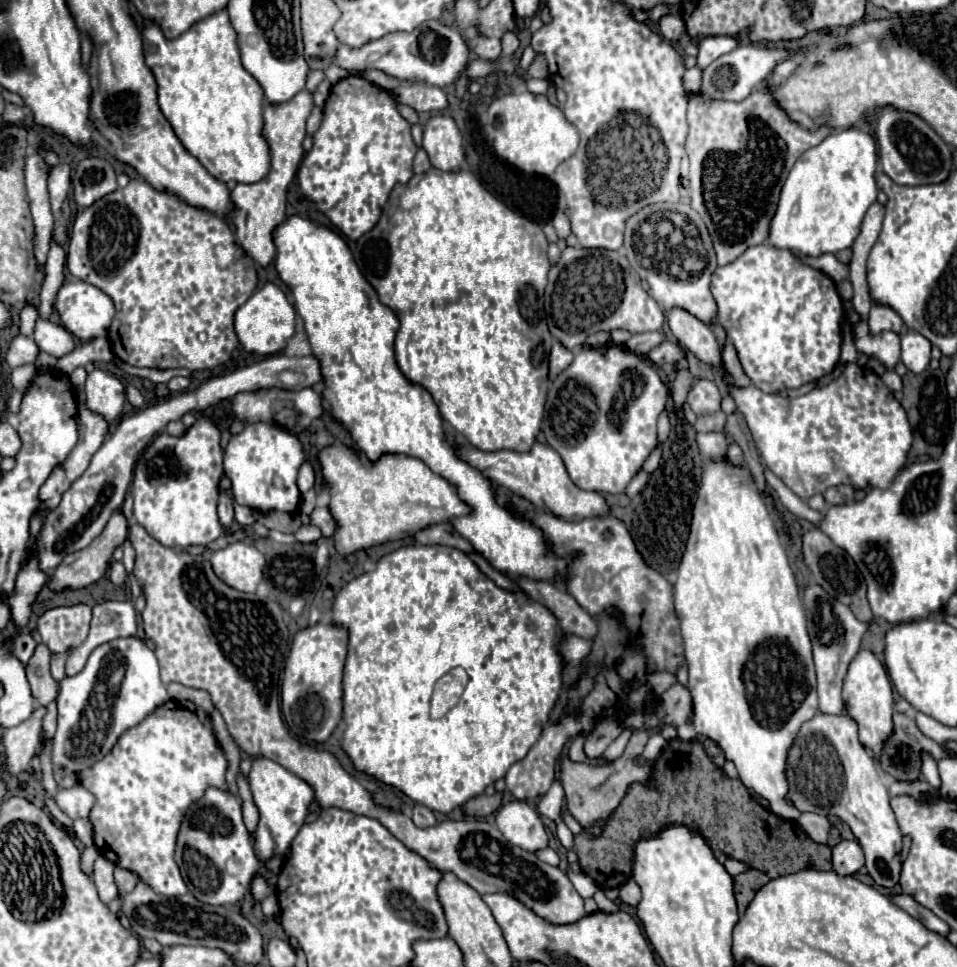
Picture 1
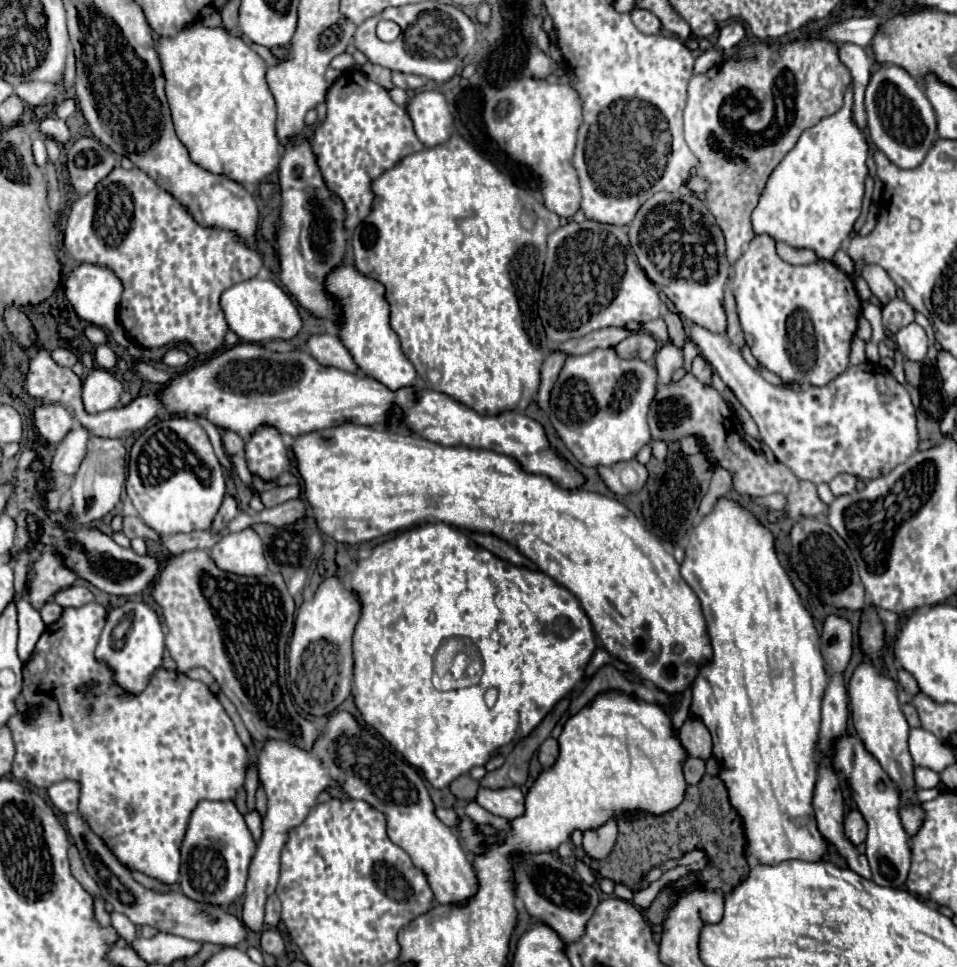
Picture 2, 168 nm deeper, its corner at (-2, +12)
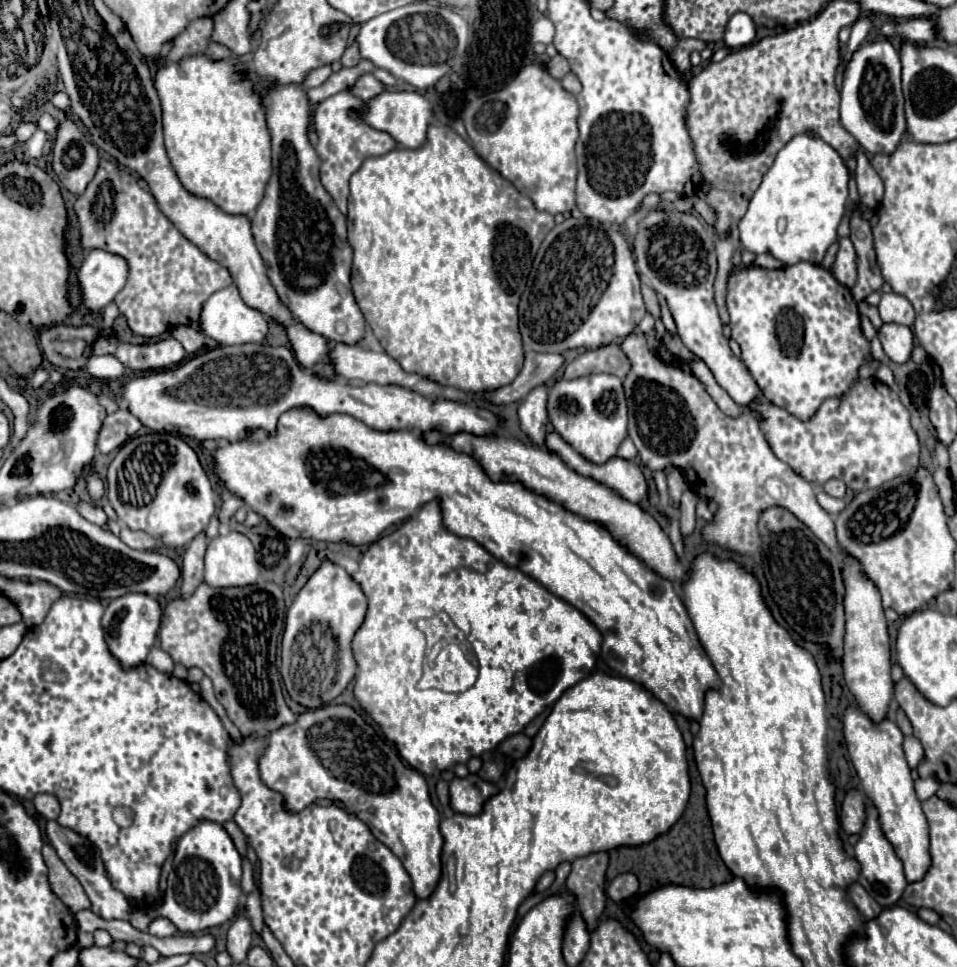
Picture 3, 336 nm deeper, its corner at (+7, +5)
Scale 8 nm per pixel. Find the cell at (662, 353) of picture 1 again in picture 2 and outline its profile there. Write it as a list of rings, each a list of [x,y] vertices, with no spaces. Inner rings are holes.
[[[640,330],[640,332],[634,332],[632,336],[628,336],[626,340],[622,340],[616,346],[616,352],[620,356],[638,356],[646,362],[652,362],[656,356],[656,340],[650,334],[646,334],[644,330]]]

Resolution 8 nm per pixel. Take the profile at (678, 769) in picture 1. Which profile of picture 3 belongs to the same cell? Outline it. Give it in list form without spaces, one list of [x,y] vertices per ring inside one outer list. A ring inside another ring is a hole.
[[[697,775],[691,777],[693,789],[689,797],[687,813],[671,827],[669,833],[657,837],[655,841],[641,845],[641,847],[621,847],[611,851],[611,863],[607,871],[607,881],[611,881],[619,873],[637,873],[641,883],[681,883],[689,887],[713,887],[733,879],[731,871],[721,861],[717,847],[713,843],[713,829],[705,807],[705,787]],[[655,865],[655,869],[653,869]]]

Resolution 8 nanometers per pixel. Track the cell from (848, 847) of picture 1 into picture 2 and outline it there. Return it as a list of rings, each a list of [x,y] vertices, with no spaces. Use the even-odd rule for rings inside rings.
[[[854,810],[854,812],[850,812],[846,816],[844,834],[854,846],[858,846],[858,844],[862,844],[866,840],[866,822],[862,820],[862,814],[858,810]]]

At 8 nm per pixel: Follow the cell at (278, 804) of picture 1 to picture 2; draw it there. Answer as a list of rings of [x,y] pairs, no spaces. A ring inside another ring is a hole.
[[[336,712],[330,716],[326,734],[318,740],[318,752],[302,752],[284,740],[268,740],[258,754],[258,772],[268,808],[262,818],[262,838],[248,868],[242,922],[250,930],[260,930],[264,924],[264,902],[278,884],[280,850],[288,840],[288,832],[304,822],[318,794],[336,784],[340,784],[350,798],[364,800],[386,814],[390,840],[408,852],[416,868],[426,872],[438,904],[466,906],[470,898],[476,896],[478,876],[474,864],[452,828],[434,816],[434,804],[418,770],[404,762],[374,730],[362,728],[352,714]]]

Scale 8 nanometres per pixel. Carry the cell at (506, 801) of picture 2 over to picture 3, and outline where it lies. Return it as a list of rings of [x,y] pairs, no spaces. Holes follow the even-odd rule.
[[[469,773],[467,777],[455,777],[449,783],[449,805],[455,813],[477,815],[481,813],[481,803],[495,795],[499,789],[487,781],[483,781],[477,773]]]

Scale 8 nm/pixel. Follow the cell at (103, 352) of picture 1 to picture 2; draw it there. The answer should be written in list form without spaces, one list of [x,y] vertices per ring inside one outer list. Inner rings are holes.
[[[60,346],[60,348],[56,348],[56,350],[52,352],[52,358],[54,358],[56,364],[60,364],[60,366],[68,366],[68,368],[72,368],[72,366],[78,362],[76,352],[74,352],[72,348],[68,348],[68,346]]]

